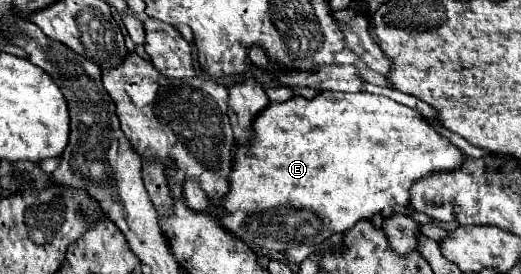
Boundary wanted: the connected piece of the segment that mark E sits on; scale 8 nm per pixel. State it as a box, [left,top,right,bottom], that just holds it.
[212,91,466,251]

